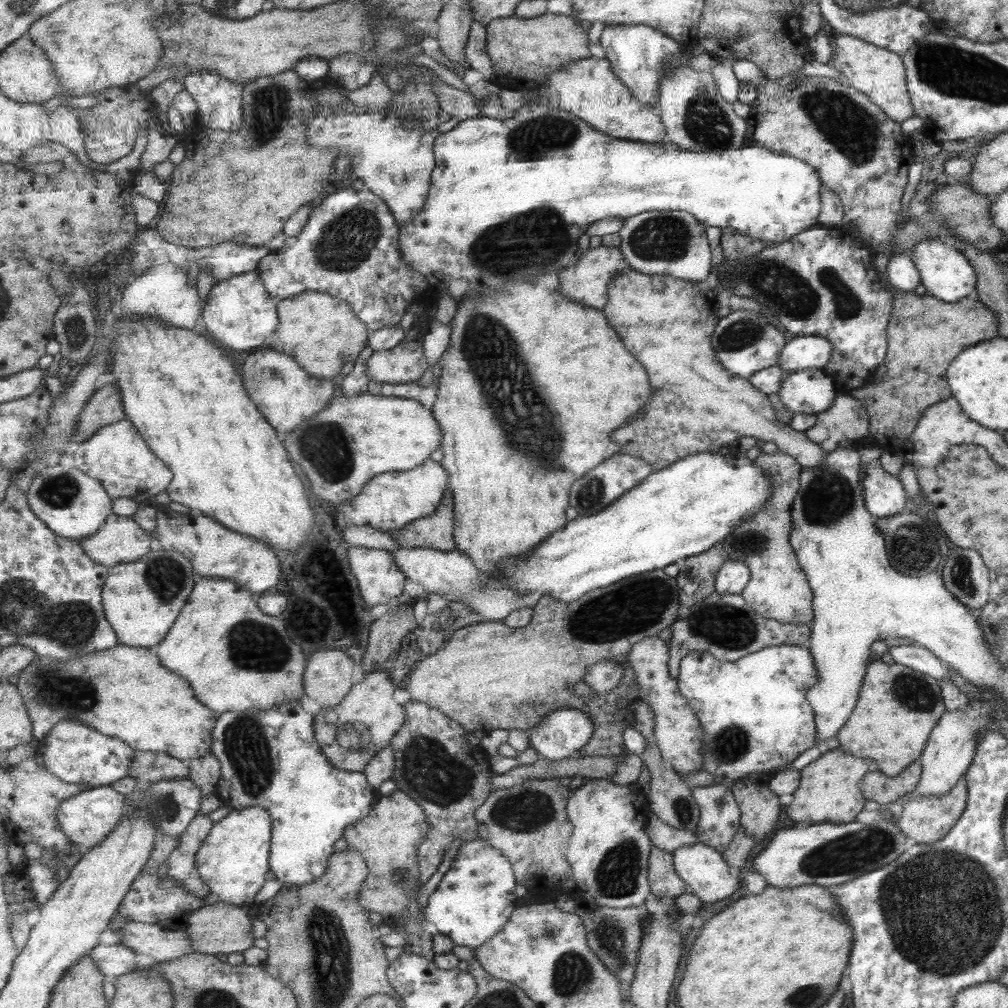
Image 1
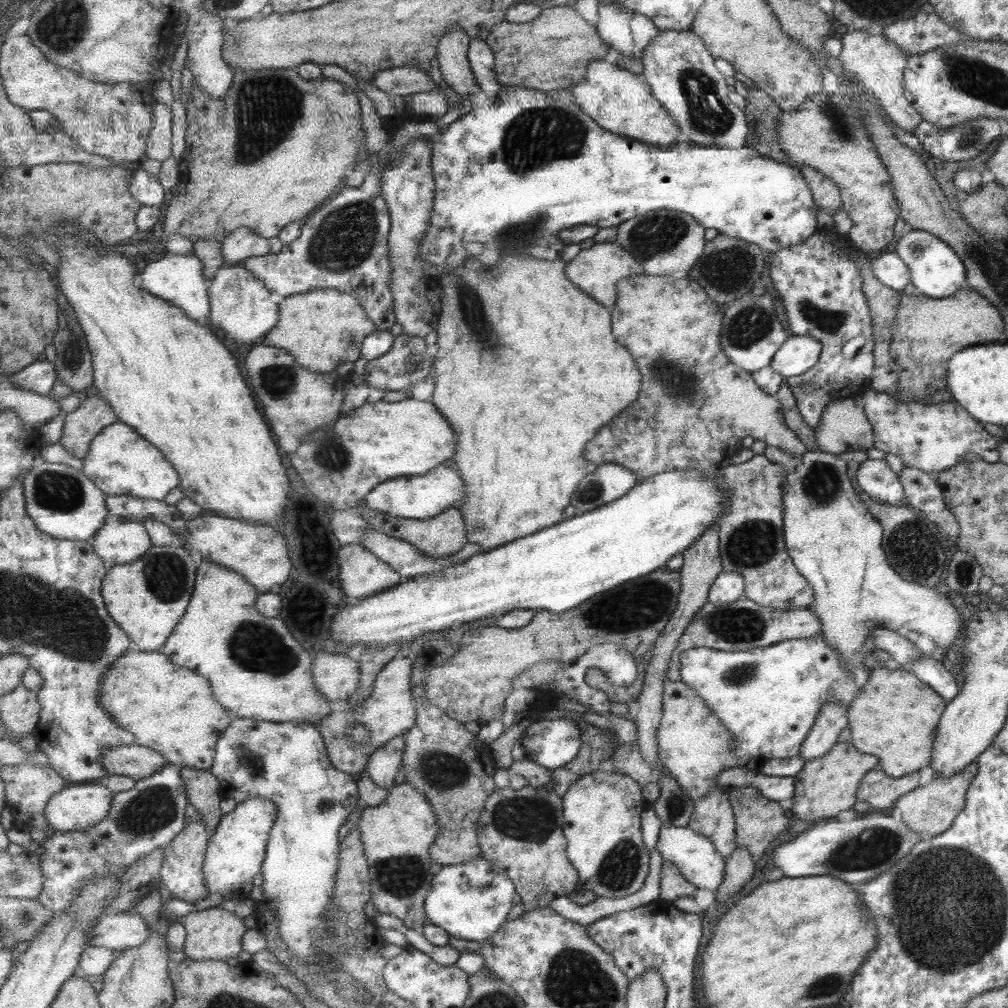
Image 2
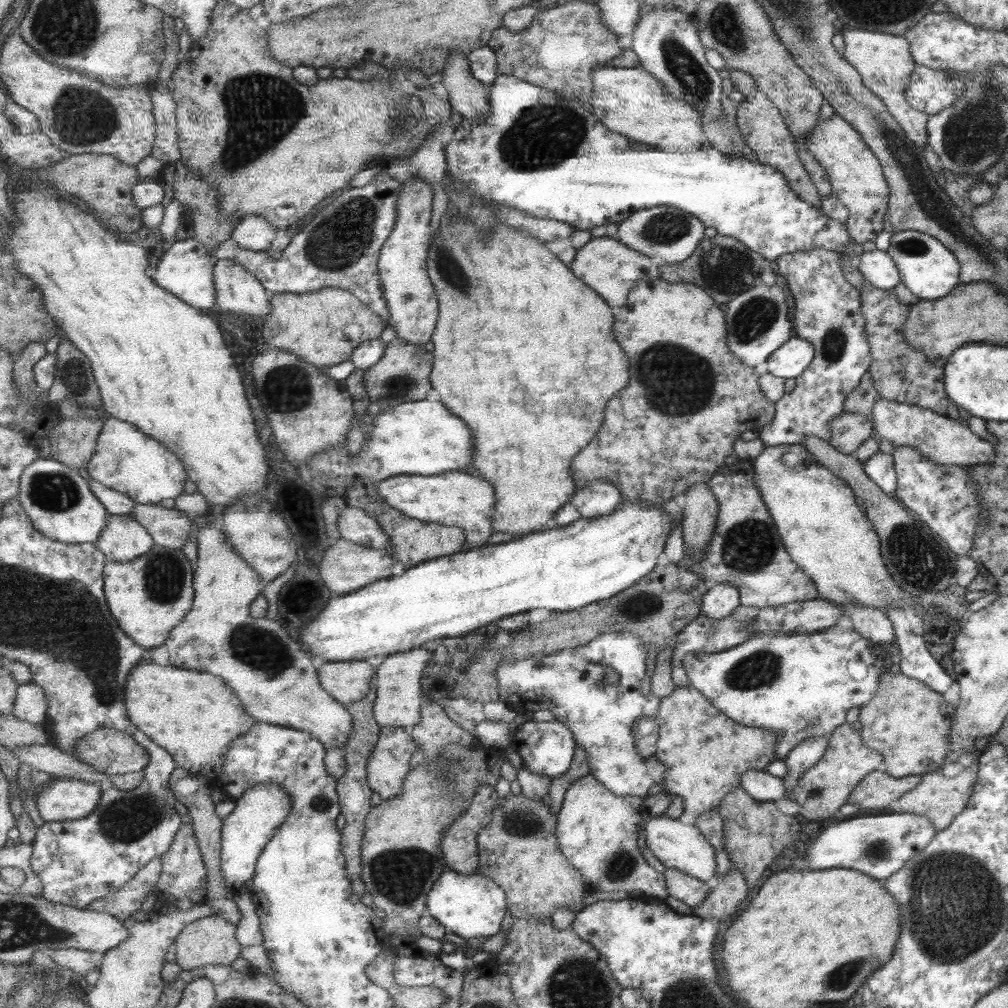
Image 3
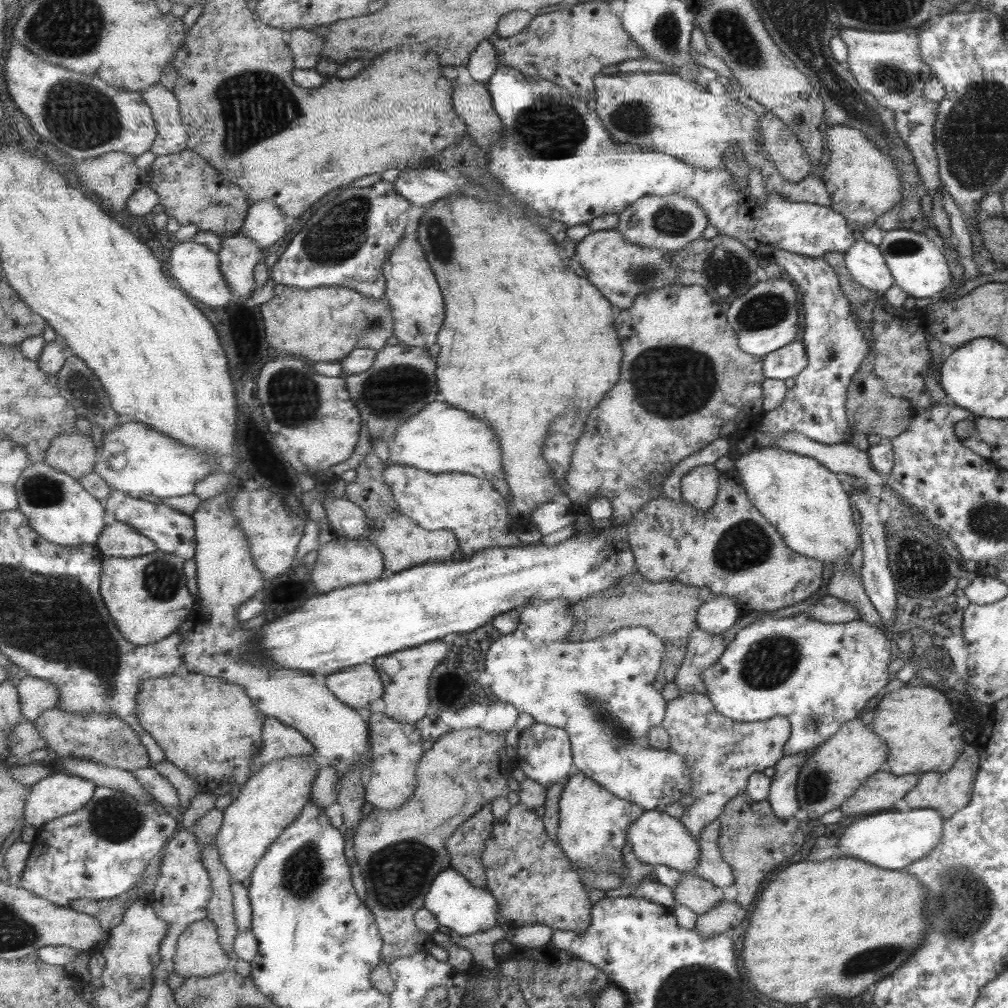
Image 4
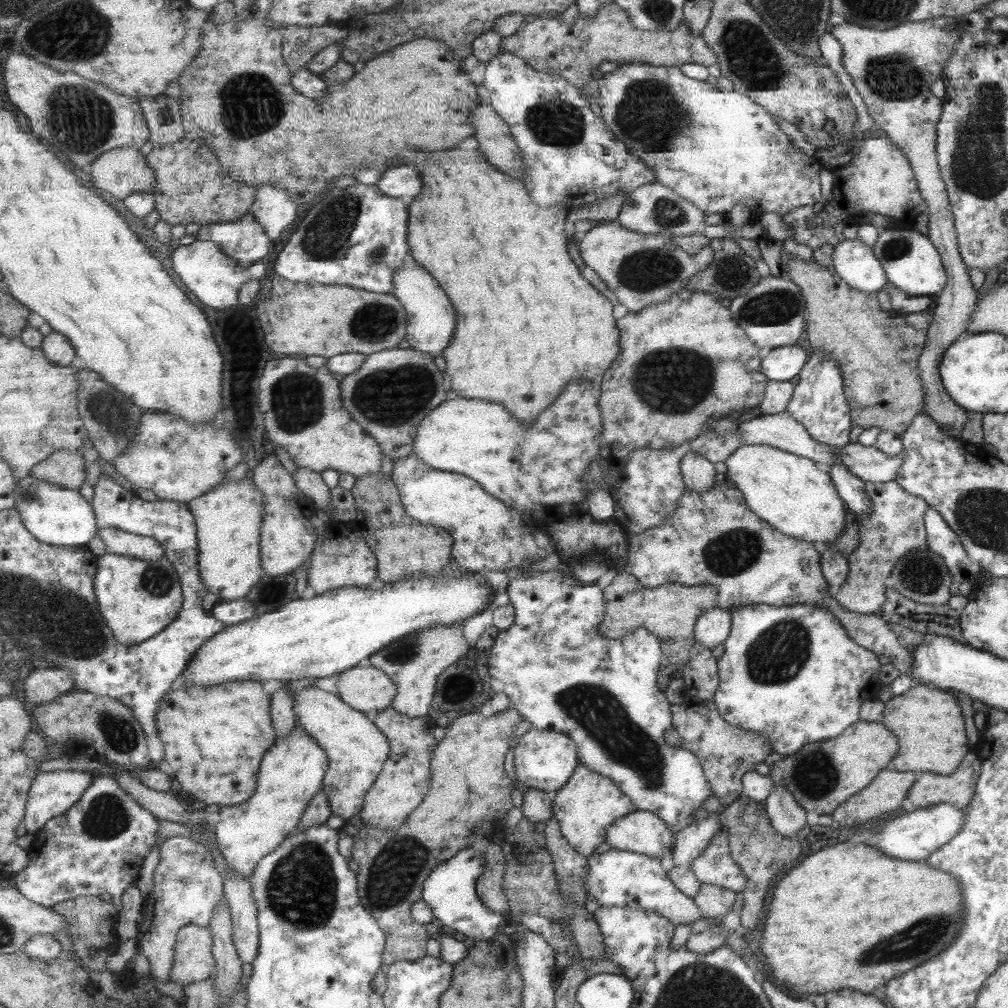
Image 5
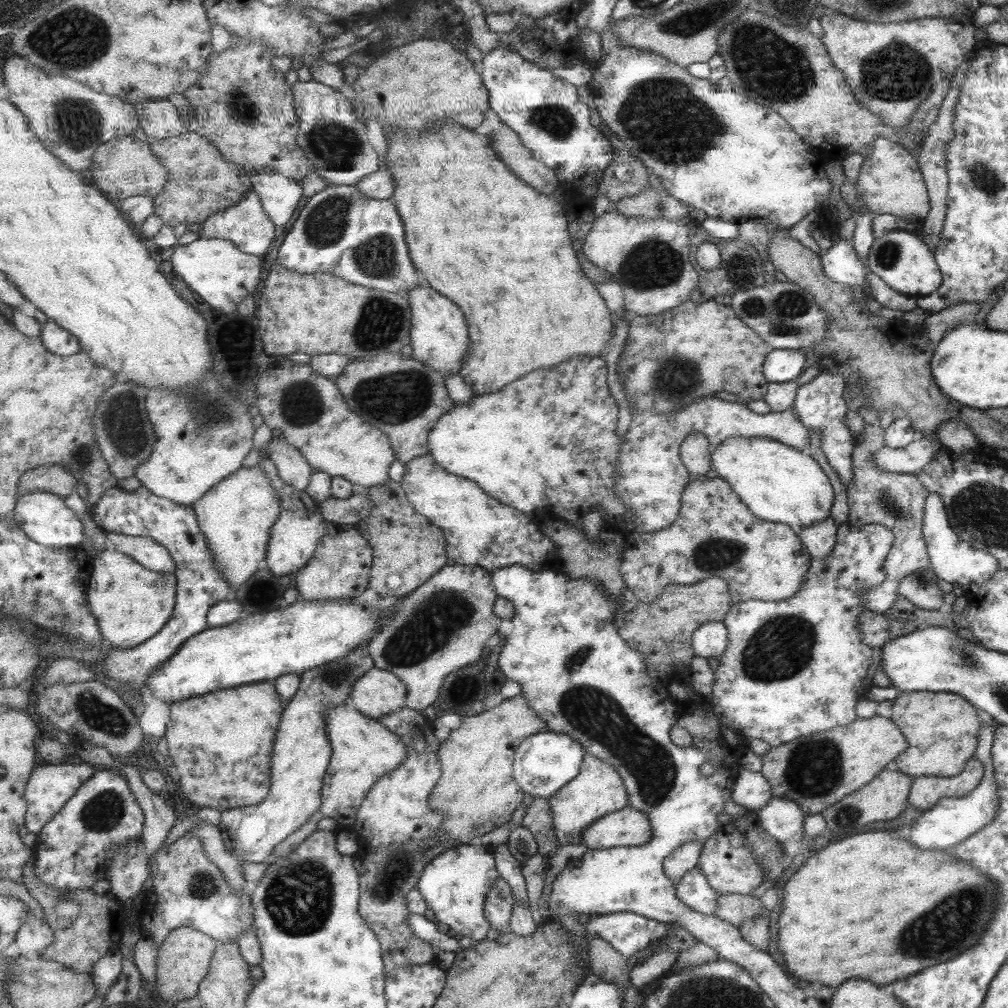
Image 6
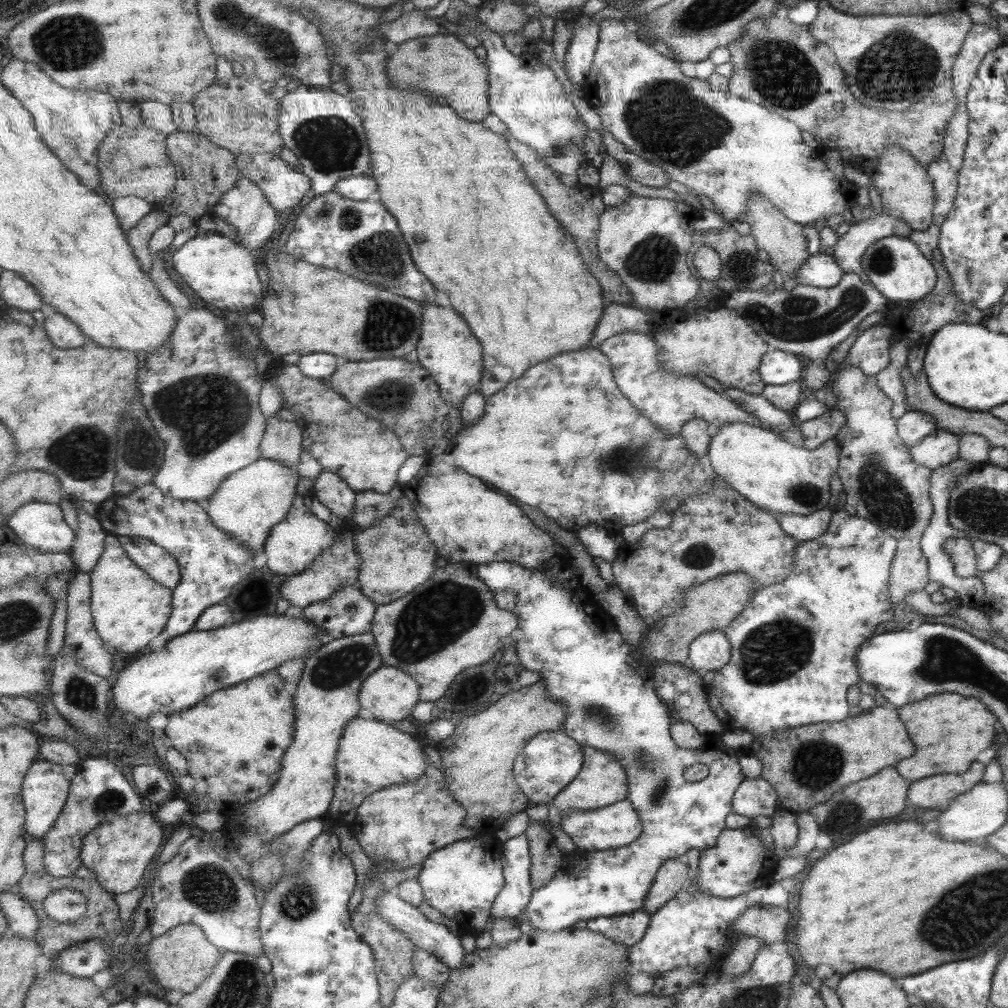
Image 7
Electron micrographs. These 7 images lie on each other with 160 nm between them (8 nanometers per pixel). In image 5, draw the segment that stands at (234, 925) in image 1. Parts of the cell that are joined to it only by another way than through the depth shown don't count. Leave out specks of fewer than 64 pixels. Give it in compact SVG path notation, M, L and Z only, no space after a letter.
M184 926L178 934L170 980L181 982L185 990L185 986L208 980L215 974L217 966L217 959L214 957L214 934L209 927Z

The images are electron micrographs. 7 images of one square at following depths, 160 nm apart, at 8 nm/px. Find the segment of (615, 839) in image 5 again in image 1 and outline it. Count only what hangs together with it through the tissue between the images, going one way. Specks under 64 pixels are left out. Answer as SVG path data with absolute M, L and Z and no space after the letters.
M692 843L691 846L681 846L672 852L672 863L677 876L689 886L689 890L701 902L717 902L737 890L739 877L731 871L730 865L722 858L722 854L713 847L701 843Z

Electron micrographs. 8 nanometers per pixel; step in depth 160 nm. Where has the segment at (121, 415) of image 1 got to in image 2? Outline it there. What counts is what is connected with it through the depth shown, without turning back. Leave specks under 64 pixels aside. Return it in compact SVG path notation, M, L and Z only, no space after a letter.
M98 394L85 398L75 412L68 413L65 417L64 433L60 444L83 461L90 453L94 438L98 437L106 426L111 426L119 420L114 407L105 397Z

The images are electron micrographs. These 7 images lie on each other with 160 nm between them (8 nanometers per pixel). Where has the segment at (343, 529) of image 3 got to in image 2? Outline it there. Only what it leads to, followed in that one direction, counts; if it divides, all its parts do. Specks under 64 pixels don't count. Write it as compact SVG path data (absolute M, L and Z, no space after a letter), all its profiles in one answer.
M373 526L364 532L360 544L365 545L408 579L456 565L459 561L467 560L484 550L480 544L469 543L456 555L434 558L422 554L414 544L393 538Z

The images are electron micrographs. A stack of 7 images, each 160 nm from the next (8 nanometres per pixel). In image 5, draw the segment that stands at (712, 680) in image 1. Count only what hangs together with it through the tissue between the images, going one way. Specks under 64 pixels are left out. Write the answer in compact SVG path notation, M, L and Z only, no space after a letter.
M815 603L805 605L794 604L791 606L773 606L773 605L749 605L740 606L730 611L730 634L724 642L724 651L717 661L718 667L718 688L715 689L711 702L714 702L718 708L718 714L723 720L726 720L730 726L743 728L745 731L759 732L763 738L769 739L774 752L781 757L797 753L804 745L811 742L821 742L823 740L839 737L850 725L854 725L857 720L857 712L860 710L863 701L873 701L881 693L883 684L877 678L879 662L875 658L874 651L867 650L859 646L853 639L846 634L846 629L842 623L835 618L825 607Z

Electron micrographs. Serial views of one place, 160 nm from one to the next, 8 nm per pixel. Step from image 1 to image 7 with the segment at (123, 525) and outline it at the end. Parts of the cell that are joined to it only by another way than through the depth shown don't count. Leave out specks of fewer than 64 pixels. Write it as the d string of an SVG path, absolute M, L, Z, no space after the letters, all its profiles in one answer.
M120 536L118 540L131 560L138 563L159 584L173 591L181 584L182 567L162 546L140 536Z

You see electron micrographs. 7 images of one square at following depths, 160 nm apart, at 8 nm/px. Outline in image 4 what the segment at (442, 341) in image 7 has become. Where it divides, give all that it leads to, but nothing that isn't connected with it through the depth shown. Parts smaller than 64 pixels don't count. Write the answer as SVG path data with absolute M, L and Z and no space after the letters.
M416 231L405 236L399 243L390 258L387 258L384 267L384 274L387 279L387 288L384 300L391 306L394 314L394 325L396 328L396 338L405 345L412 347L429 348L438 344L439 333L446 322L446 302L443 297L442 287L431 269L427 259L423 244L419 243L419 234Z

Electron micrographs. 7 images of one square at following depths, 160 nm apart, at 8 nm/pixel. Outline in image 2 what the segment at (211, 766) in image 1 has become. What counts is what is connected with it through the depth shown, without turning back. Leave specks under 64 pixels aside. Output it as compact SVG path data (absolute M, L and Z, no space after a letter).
M182 767L182 778L187 786L187 796L202 816L209 833L213 835L221 824L224 814L221 810L223 794L221 782L210 770Z

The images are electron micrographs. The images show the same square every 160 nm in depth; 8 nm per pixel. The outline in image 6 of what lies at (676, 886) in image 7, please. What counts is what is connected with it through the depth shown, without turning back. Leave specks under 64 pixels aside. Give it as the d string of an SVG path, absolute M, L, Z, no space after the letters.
M691 840L682 844L670 857L665 859L662 869L673 885L679 884L681 877L687 874L691 868L695 868L698 865L702 848L703 843Z

